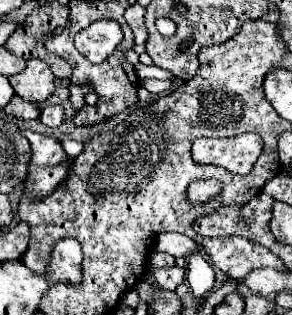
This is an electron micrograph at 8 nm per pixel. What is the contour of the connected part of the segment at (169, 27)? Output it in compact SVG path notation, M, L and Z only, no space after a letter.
M161 17L156 20L157 30L164 37L172 37L177 29L177 25L170 18Z

